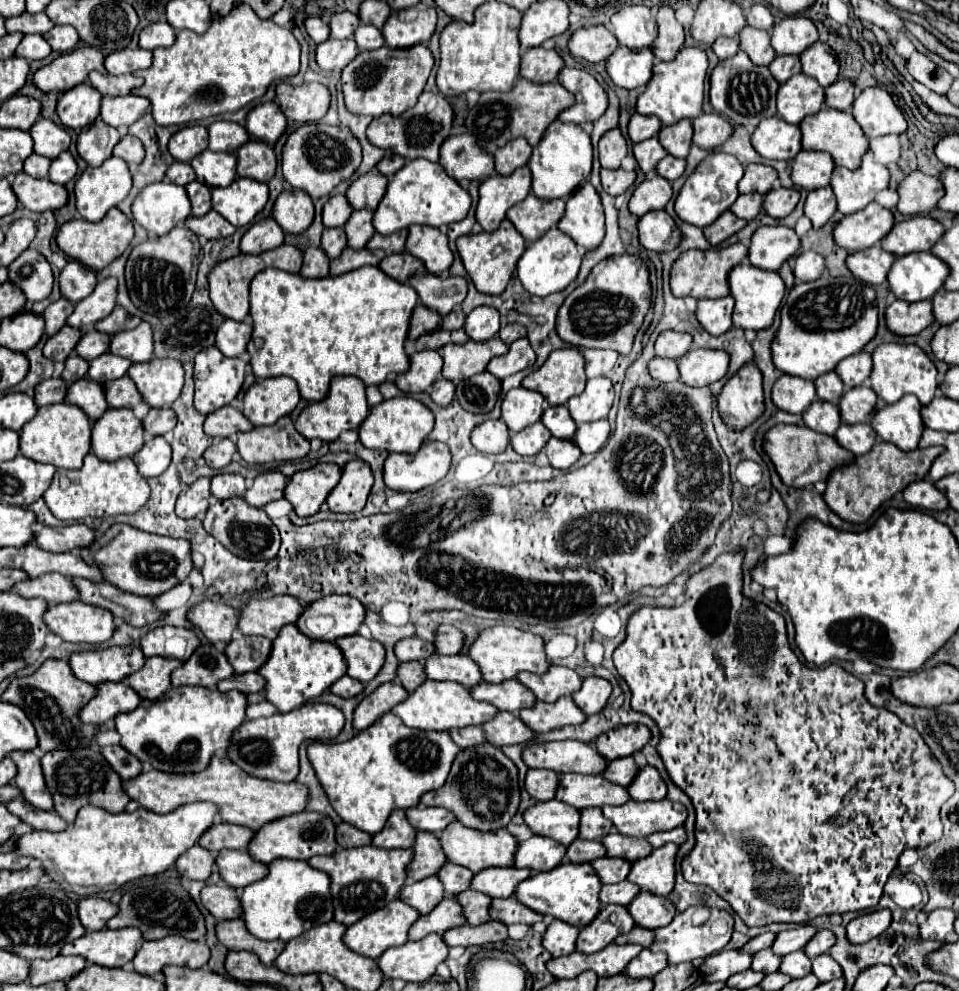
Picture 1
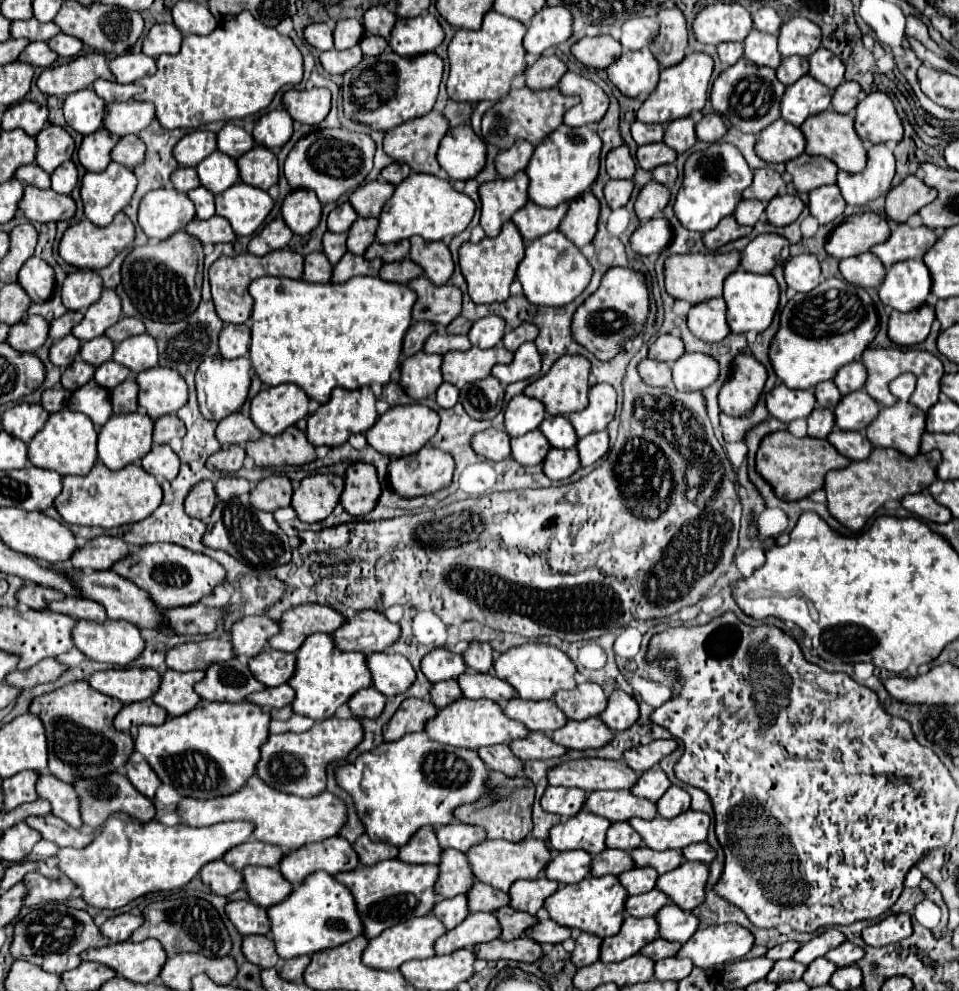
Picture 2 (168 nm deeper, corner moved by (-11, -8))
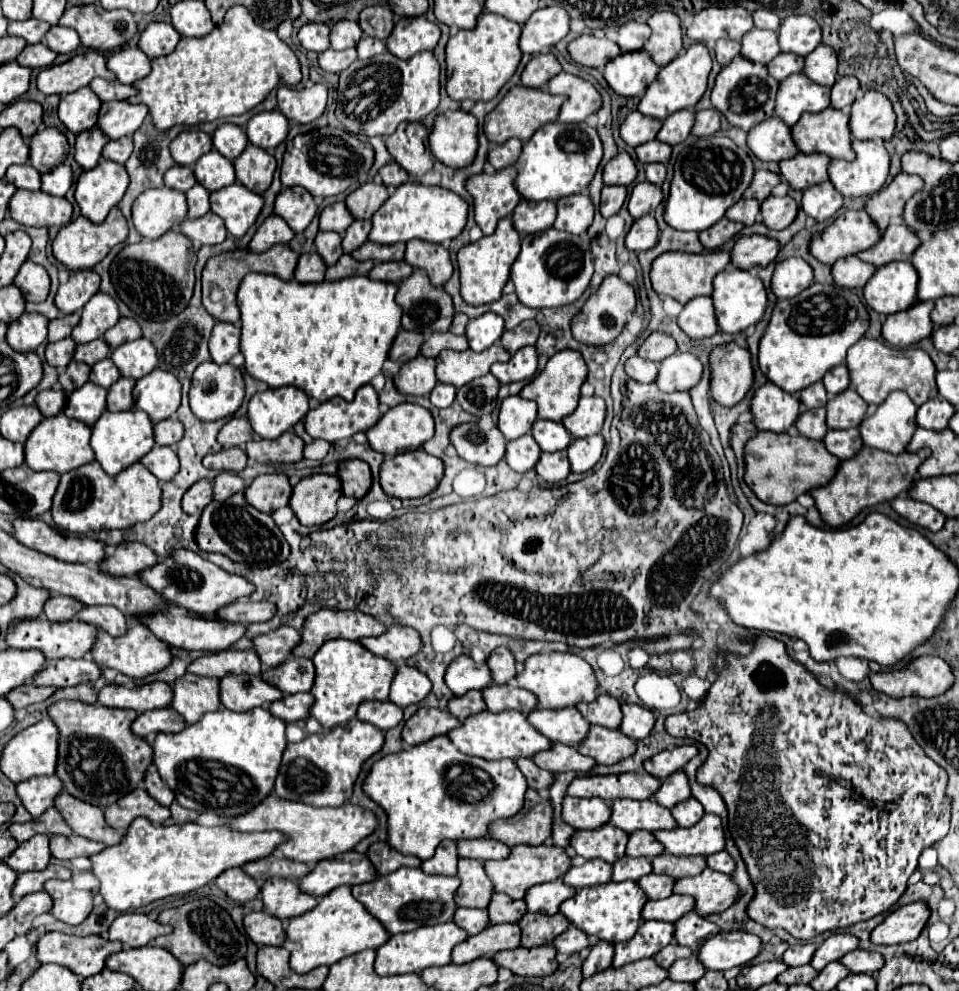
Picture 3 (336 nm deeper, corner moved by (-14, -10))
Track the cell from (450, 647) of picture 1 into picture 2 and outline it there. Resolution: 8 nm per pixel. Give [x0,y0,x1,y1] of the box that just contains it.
[464,640,494,672]

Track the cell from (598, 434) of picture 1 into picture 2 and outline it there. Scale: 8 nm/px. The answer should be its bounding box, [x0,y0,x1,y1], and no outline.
[576,432,610,466]

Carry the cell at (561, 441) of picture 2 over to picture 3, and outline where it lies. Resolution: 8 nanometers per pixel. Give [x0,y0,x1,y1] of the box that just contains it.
[531,420,571,452]

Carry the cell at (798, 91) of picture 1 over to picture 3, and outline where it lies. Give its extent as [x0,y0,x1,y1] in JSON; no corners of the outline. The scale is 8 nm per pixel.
[775,72,829,126]

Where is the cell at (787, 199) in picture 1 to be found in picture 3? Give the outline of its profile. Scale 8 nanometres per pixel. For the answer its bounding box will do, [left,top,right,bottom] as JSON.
[761,196,797,230]

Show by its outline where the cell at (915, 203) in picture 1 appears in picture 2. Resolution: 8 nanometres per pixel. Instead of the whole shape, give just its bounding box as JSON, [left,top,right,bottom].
[886,176,936,222]

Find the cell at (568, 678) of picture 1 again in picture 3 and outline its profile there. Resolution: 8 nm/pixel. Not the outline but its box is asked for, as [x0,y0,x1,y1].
[577,694,623,728]

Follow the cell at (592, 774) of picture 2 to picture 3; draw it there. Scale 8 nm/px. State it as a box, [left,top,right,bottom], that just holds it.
[569,772,661,800]

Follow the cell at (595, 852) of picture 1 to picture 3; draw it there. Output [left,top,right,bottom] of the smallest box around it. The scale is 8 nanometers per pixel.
[613,856,653,882]

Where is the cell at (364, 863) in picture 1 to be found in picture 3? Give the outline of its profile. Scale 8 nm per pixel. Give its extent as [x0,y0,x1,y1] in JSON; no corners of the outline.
[353,868,459,934]

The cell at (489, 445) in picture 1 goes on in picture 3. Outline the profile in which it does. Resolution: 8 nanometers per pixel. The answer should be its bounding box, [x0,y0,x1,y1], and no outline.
[449,422,505,466]

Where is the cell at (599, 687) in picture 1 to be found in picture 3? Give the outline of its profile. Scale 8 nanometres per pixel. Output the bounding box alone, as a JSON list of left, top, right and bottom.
[621,704,657,740]

